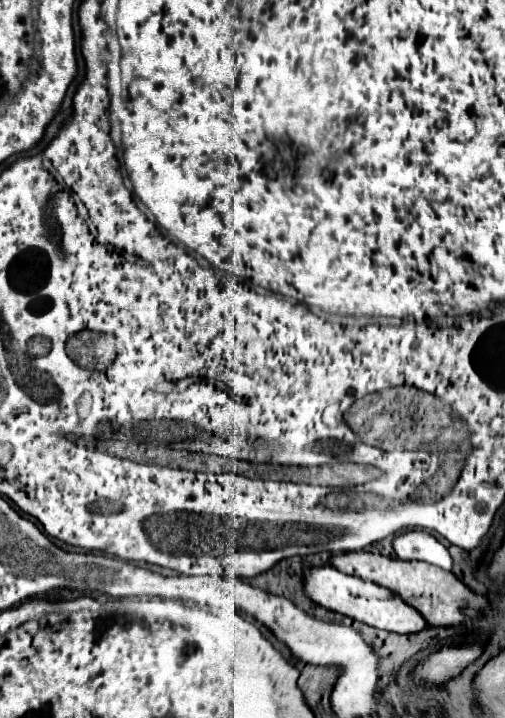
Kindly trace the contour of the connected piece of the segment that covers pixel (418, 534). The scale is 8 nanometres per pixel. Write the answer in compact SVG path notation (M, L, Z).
M406 531L394 539L394 551L400 559L424 561L440 569L452 571L452 557L448 549L426 531Z

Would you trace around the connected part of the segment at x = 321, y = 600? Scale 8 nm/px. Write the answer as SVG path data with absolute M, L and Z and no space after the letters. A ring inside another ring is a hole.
M332 565L312 567L310 571L306 571L304 591L314 603L318 603L330 611L338 611L342 615L348 615L348 617L362 621L362 623L376 627L376 629L410 635L410 633L424 631L428 627L426 619L422 619L422 615L418 615L418 611L414 611L414 607L406 605L406 601L400 595L396 595L394 591L390 591L382 585L376 585L370 579L342 573Z

